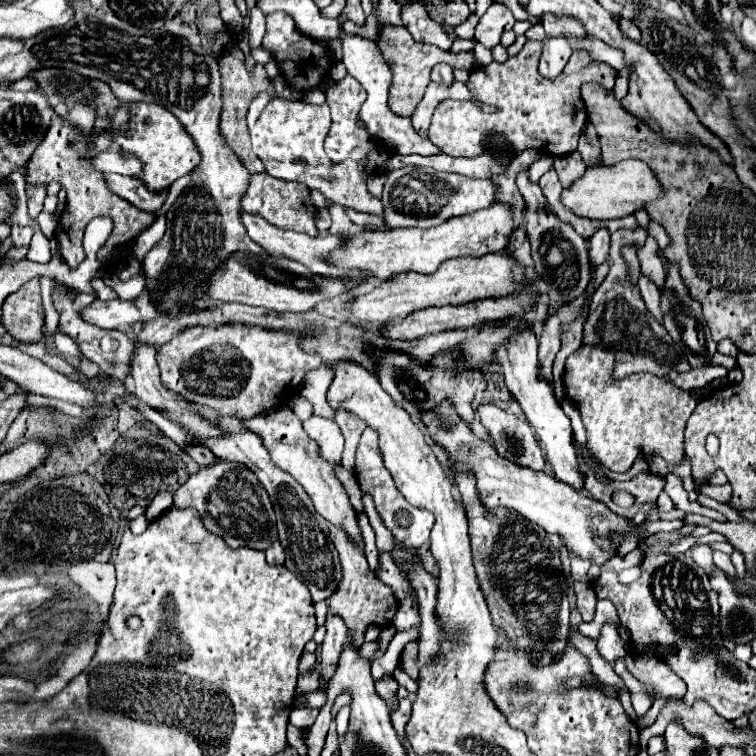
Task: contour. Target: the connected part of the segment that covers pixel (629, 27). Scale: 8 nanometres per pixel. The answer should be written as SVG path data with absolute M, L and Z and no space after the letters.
M621 18L619 22L622 32L630 39L639 42L641 40L640 29L631 21Z

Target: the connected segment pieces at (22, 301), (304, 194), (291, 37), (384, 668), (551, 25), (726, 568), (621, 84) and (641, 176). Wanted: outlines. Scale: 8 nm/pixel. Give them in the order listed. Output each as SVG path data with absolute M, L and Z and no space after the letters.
M38 278L26 282L18 292L10 294L6 300L4 300L4 314L2 314L2 326L18 340L40 340L42 338L42 300L40 300L40 282Z
M252 174L250 176L250 186L248 186L246 194L242 196L242 208L246 212L260 214L264 220L268 220L270 224L274 224L278 228L286 228L286 230L294 230L294 232L304 232L308 236L316 236L318 234L316 224L314 224L316 212L312 212L314 206L310 202L310 192L308 192L306 184L282 182L278 178L268 176L268 174Z
M272 12L266 16L266 36L262 46L272 50L288 86L296 92L306 92L312 90L320 84L320 80L326 76L326 72L330 70L330 66L334 64L330 54L326 52L326 46L320 42L314 42L312 38L308 38L306 34L298 32L292 16L286 16L286 12Z
M410 628L408 632L396 632L396 636L392 638L392 642L390 642L386 654L384 654L382 658L376 658L376 660L372 662L370 672L372 672L372 680L374 680L374 682L380 680L382 676L394 672L394 668L398 666L398 656L400 656L404 644L410 642L410 640L416 640L418 634L420 634L418 628Z
M546 14L542 26L544 26L548 36L564 36L564 34L586 36L584 26L578 20L570 20L570 18L556 18L552 14Z
M713 551L713 561L715 565L723 572L731 576L734 576L736 574L735 567L728 554L725 554L721 551Z
M634 66L624 67L617 74L615 87L614 87L614 94L618 101L620 101L627 94L628 76L632 71L632 68L634 68Z
M624 160L612 166L588 168L578 180L562 190L560 202L572 210L576 216L590 220L608 220L634 214L638 208L644 208L646 202L662 196L662 186L658 184L652 170L640 160Z

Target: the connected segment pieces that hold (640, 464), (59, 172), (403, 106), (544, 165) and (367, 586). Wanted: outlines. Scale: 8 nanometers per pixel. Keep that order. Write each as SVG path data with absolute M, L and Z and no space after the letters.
M639 458L632 465L632 468L630 468L630 470L625 473L614 474L614 472L610 472L610 470L606 470L604 466L600 466L600 464L598 464L598 468L600 468L600 470L604 470L604 472L606 472L608 476L610 476L610 479L617 481L628 481L640 473L649 471L649 465L643 458Z
M58 116L52 120L50 130L46 134L46 138L42 140L42 144L38 146L38 150L34 152L34 156L30 158L28 166L26 166L26 180L32 184L50 184L52 180L60 182L66 192L68 192L68 202L66 202L66 210L62 212L62 222L60 222L60 230L66 232L68 236L64 236L60 240L60 248L62 248L62 258L64 262L68 262L70 268L76 268L84 258L84 248L82 248L82 236L84 236L84 228L86 224L96 218L96 216L108 216L114 222L114 230L110 234L110 238L106 240L106 244L100 248L100 260L104 260L108 264L108 254L122 246L132 242L142 230L148 228L148 224L152 222L152 214L138 210L136 206L132 206L130 202L114 196L102 174L94 172L90 166L90 160L80 158L82 152L88 150L88 142L80 136L76 136L70 120L60 120Z
M382 26L380 28L380 36L378 36L378 48L382 48L382 54L386 56L386 60L390 60L390 68L394 72L394 84L390 84L390 110L398 116L412 116L416 104L422 100L424 90L430 82L430 70L444 62L452 68L464 68L464 70L472 70L478 68L478 62L474 58L474 52L444 52L436 46L430 44L418 44L414 42L414 38L410 36L410 32L404 26Z
M544 154L538 160L536 160L529 167L529 180L530 182L537 183L540 177L549 171L553 165L555 157L551 154Z
M330 528L330 540L334 542L338 554L340 554L340 564L342 564L342 582L336 590L334 596L328 598L328 606L330 612L334 612L334 616L342 616L344 624L348 626L348 632L352 636L352 642L356 646L362 646L362 638L364 638L364 630L370 624L376 624L380 628L388 626L398 610L398 602L394 598L394 592L390 586L386 586L384 582L380 582L370 570L368 570L368 562L366 562L366 554L352 546L348 536L340 530L340 528Z

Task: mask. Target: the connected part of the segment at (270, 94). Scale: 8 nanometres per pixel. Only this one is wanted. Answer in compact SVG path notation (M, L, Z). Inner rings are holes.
M269 87L266 91L259 94L251 103L248 114L246 117L247 125L254 126L257 118L259 118L261 112L264 110L266 105L275 97L275 93L272 87Z

